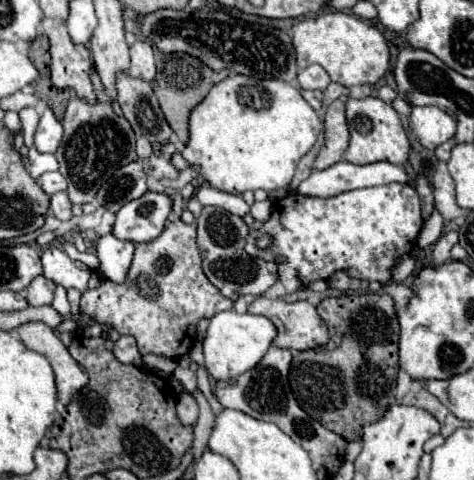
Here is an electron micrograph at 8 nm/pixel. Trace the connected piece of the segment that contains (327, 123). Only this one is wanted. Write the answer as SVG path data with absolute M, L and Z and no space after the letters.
M344 98L334 100L324 116L324 146L320 148L314 168L324 170L340 162L348 148L348 126L344 118Z

